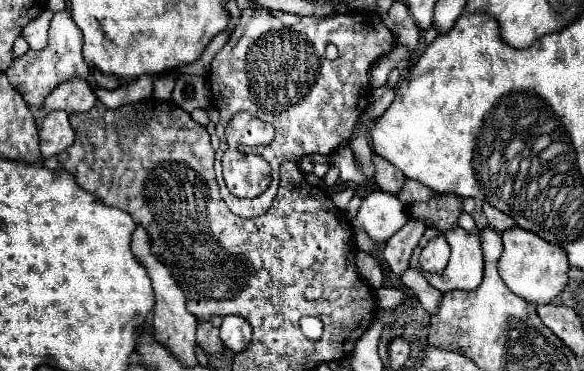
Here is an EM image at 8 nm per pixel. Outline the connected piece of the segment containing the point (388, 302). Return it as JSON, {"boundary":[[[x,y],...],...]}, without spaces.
{"boundary":[[[389,287],[377,289],[377,303],[379,303],[381,309],[401,307],[401,305],[405,305],[405,301],[407,301],[407,295],[401,289],[389,289]]]}

